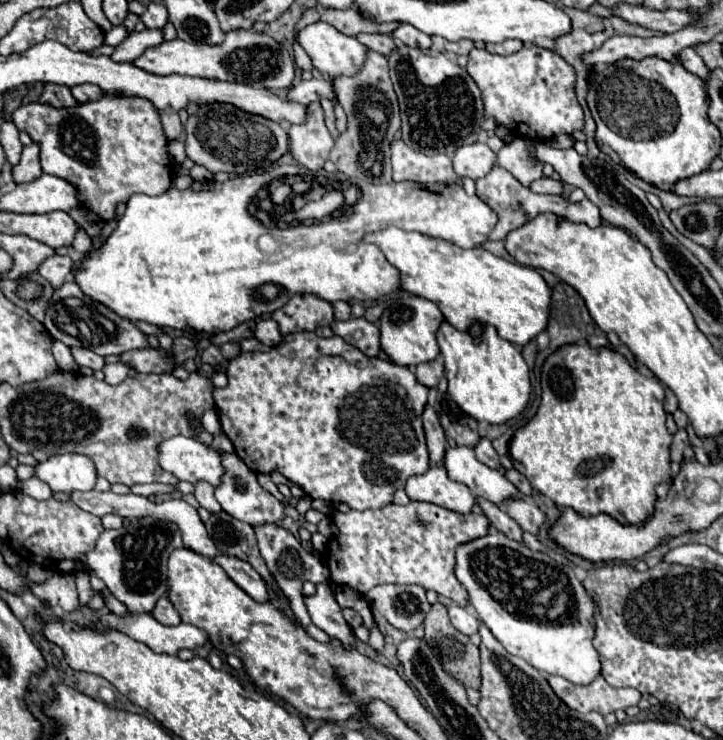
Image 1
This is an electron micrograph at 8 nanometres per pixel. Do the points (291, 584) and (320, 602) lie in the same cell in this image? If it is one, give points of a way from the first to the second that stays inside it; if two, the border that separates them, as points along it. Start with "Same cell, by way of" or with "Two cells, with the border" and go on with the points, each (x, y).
Two cells, with the border (304, 595), (304, 602), (311, 621), (319, 629), (325, 631), (327, 635), (330, 635), (335, 640), (335, 643)

